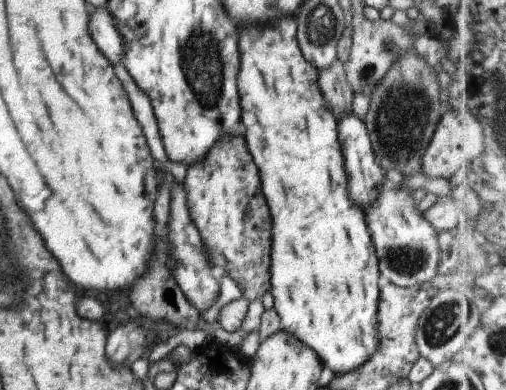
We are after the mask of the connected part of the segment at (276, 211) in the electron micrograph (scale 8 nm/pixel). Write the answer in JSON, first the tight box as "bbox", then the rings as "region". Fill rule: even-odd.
{"bbox":[237,16,379,374],"region":[[[291,16],[277,18],[275,22],[269,22],[267,26],[245,26],[239,30],[237,38],[239,48],[239,74],[237,74],[237,90],[241,96],[241,124],[245,126],[245,142],[247,150],[259,170],[259,184],[261,192],[267,200],[269,214],[271,214],[271,258],[269,263],[270,289],[273,299],[272,307],[280,318],[282,328],[292,337],[299,339],[315,356],[319,357],[322,368],[326,366],[333,374],[346,373],[357,369],[378,349],[378,320],[376,310],[379,300],[379,288],[377,287],[378,260],[373,248],[370,232],[363,222],[362,208],[353,204],[347,198],[347,174],[343,170],[343,156],[337,142],[337,122],[331,116],[331,112],[325,108],[323,98],[319,94],[317,74],[313,66],[309,66],[299,52],[299,46],[295,42],[295,22]]]}

